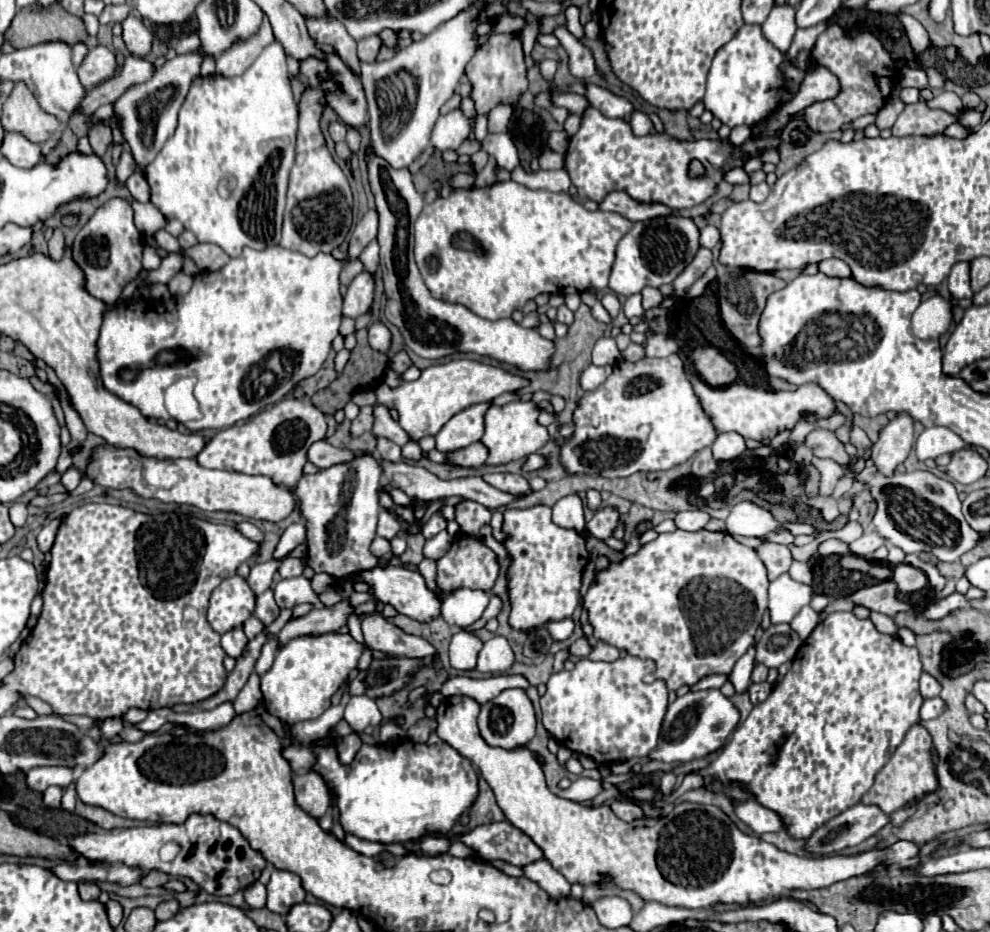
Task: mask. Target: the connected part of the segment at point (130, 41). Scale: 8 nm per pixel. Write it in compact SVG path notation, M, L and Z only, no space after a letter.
M126 16L122 20L122 38L126 42L126 48L134 56L146 56L152 46L152 32L144 26L144 22L138 16Z

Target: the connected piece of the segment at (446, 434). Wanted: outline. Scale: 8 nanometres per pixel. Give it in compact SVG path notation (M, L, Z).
M492 402L474 404L452 416L436 434L436 450L448 452L478 442L484 434L484 416Z

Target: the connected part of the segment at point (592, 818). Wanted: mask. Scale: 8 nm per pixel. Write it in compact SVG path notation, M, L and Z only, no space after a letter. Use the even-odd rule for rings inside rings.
M450 696L444 698L442 704L436 708L438 728L436 734L458 750L464 758L468 758L480 774L486 778L490 788L496 794L496 802L506 814L506 818L530 836L536 846L544 852L544 858L570 882L570 884L600 884L602 878L610 878L614 886L622 890L636 892L644 902L660 902L664 906L676 908L712 908L712 904L740 904L750 906L758 904L760 900L780 898L792 890L814 890L814 888L828 888L834 882L848 880L852 876L870 874L878 866L886 866L888 870L900 872L916 872L924 858L920 854L922 844L912 840L896 840L886 848L872 848L858 854L834 854L834 856L798 856L776 846L760 840L758 836L744 834L720 808L716 806L702 806L694 802L680 802L668 816L660 818L638 818L632 822L620 820L606 804L598 808L586 808L578 802L558 798L552 794L544 782L544 772L540 764L534 760L532 752L526 748L516 750L500 750L488 746L476 726L476 718L480 712L480 704L468 696Z

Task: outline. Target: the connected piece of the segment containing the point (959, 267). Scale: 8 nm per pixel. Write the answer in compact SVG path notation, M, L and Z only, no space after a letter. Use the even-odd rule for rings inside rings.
M958 262L950 276L948 276L948 288L950 288L950 294L956 298L956 300L962 300L962 298L972 298L972 288L970 288L970 278L968 278L968 262Z

